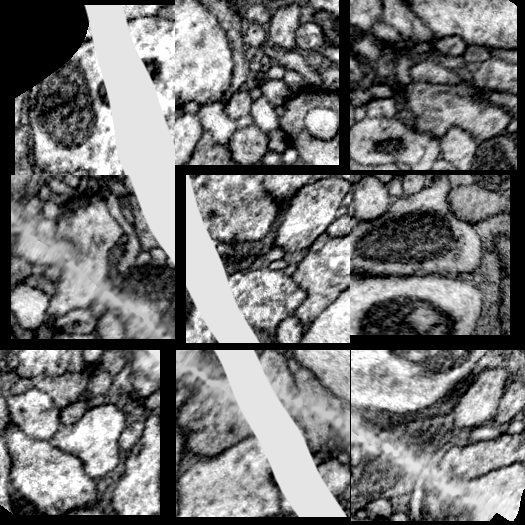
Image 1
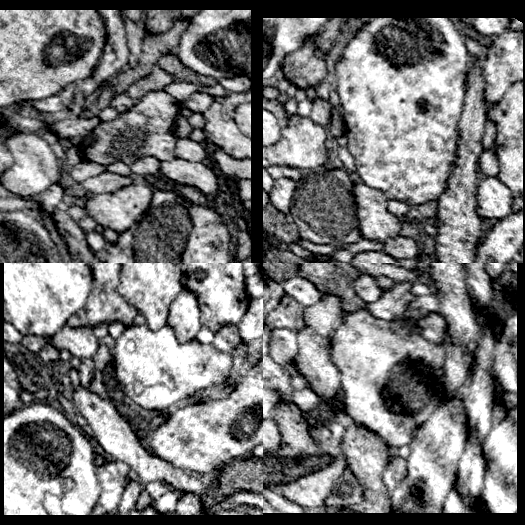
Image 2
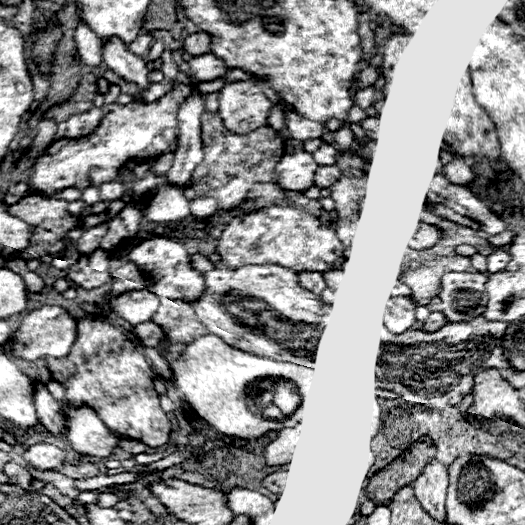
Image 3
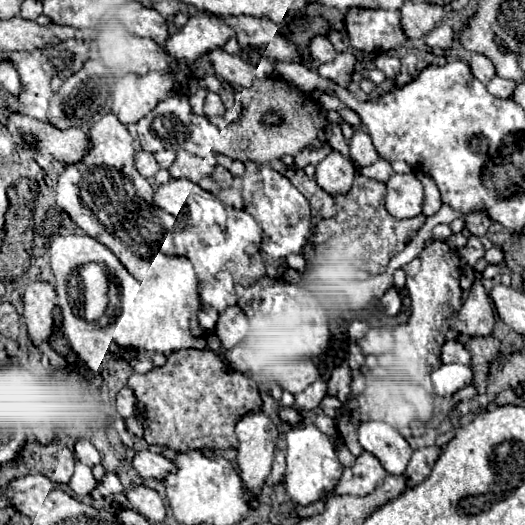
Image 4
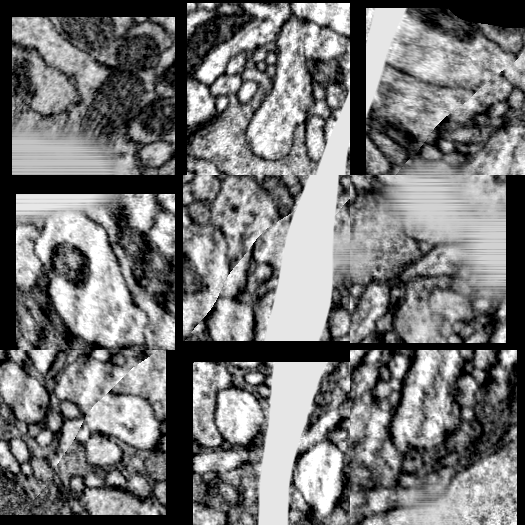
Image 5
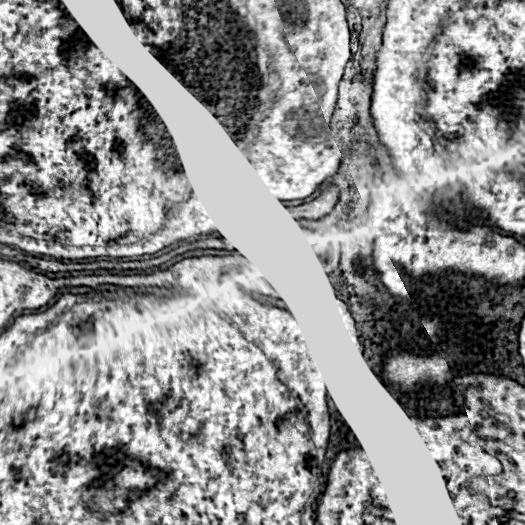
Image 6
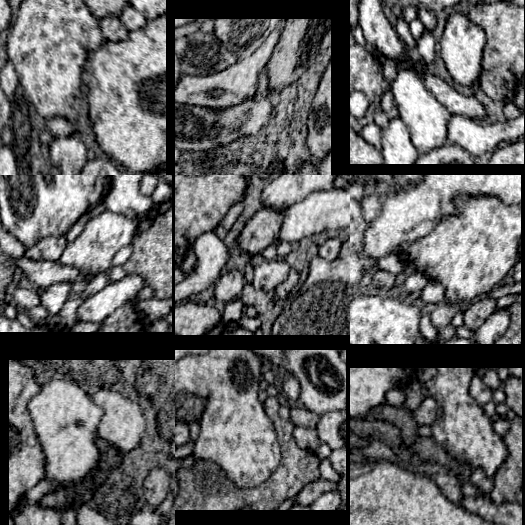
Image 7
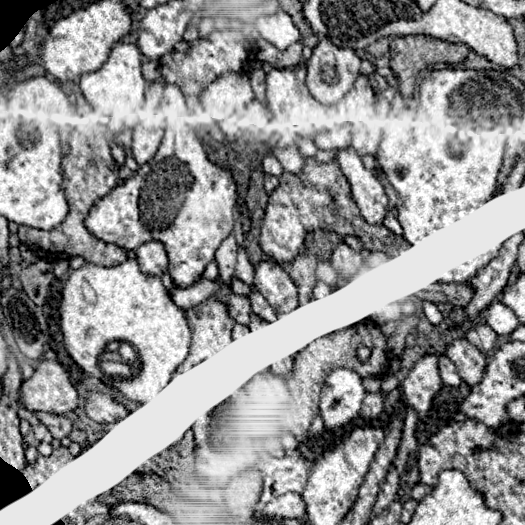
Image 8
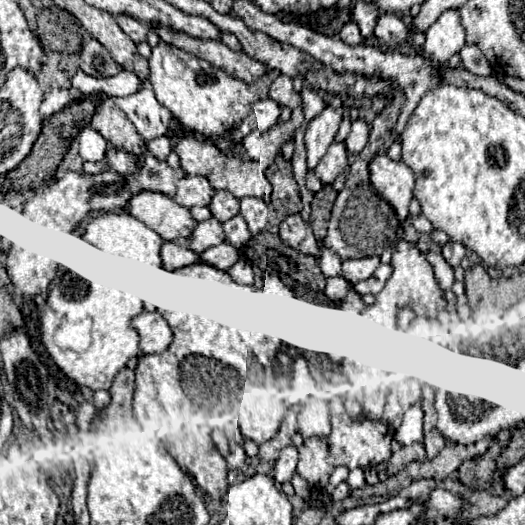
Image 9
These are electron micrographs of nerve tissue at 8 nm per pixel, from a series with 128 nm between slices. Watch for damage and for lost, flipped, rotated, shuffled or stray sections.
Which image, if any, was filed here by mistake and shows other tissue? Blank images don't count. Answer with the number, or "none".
6

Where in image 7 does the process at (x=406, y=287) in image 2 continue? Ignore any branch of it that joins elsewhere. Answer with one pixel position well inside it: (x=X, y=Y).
(x=195, y=129)

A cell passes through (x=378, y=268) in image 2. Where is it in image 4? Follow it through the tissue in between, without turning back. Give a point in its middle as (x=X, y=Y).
(x=214, y=107)

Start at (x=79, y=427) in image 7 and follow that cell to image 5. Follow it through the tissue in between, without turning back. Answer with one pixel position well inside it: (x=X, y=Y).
(x=104, y=316)

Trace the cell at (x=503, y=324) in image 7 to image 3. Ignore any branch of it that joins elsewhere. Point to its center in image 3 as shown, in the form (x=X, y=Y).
(x=438, y=189)

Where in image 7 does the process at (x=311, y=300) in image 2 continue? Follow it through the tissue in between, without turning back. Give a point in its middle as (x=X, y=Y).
(x=42, y=47)

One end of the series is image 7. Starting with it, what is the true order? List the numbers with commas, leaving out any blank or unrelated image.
7, 5, 3, 4, 1, 8, 9, 2

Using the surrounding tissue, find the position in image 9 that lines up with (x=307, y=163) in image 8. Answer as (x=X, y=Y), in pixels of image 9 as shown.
(x=365, y=263)

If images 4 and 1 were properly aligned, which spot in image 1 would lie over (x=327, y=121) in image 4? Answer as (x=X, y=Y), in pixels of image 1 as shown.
(x=272, y=102)

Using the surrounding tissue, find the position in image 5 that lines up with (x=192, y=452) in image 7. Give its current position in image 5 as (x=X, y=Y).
(x=324, y=120)

